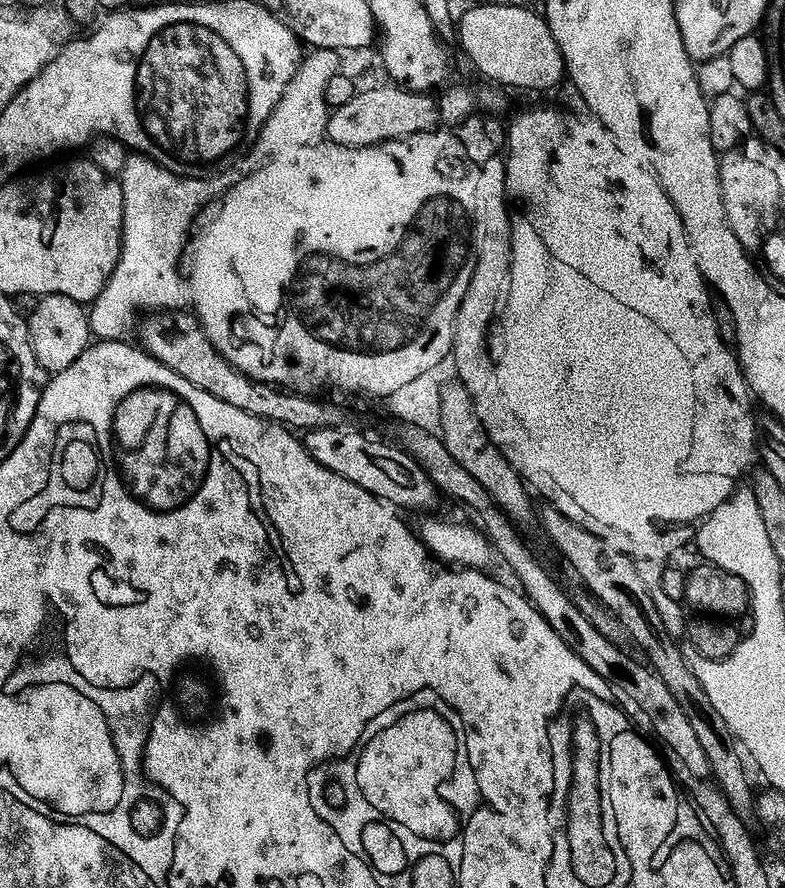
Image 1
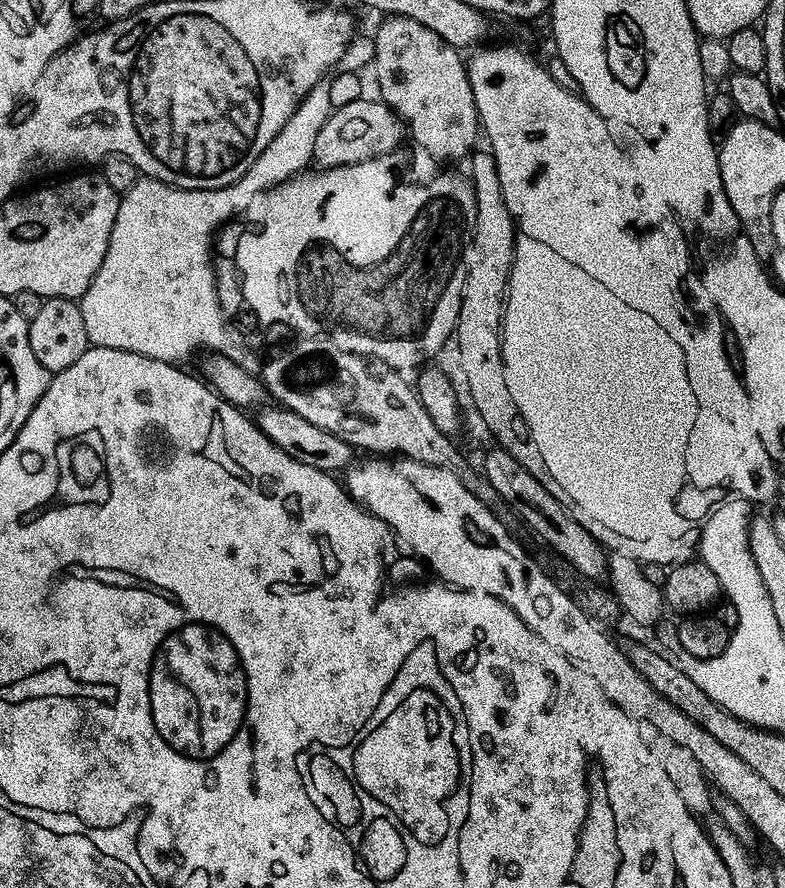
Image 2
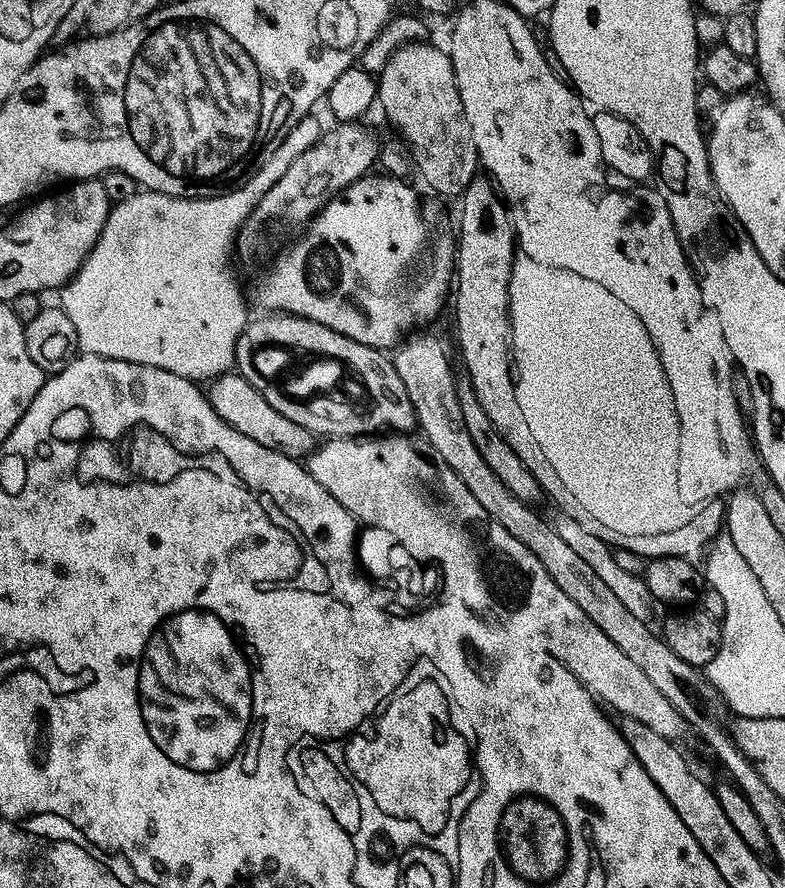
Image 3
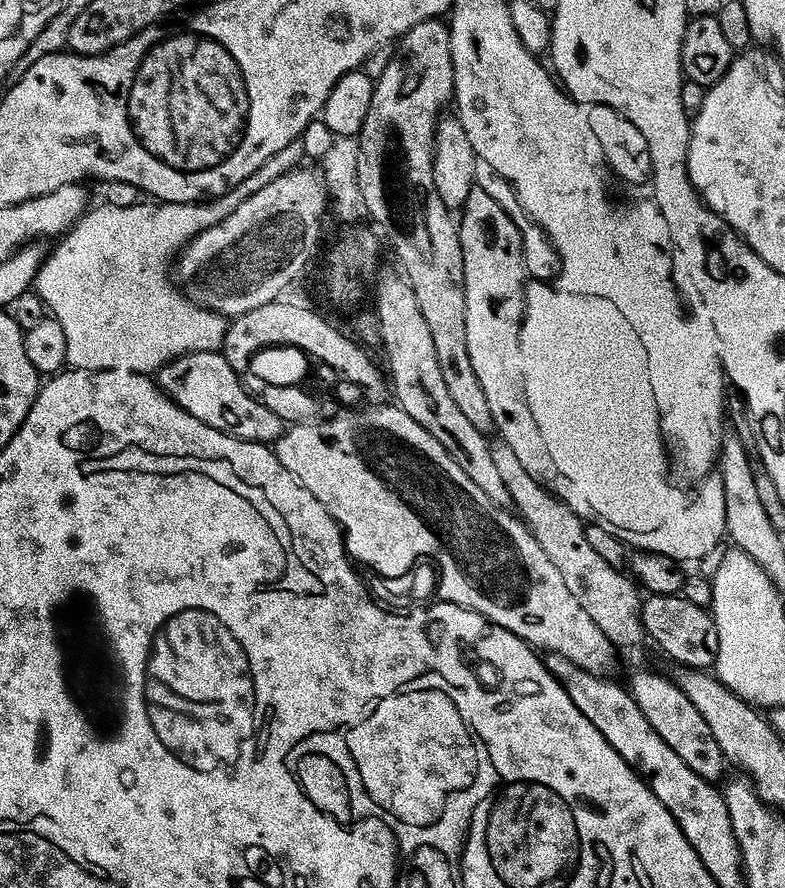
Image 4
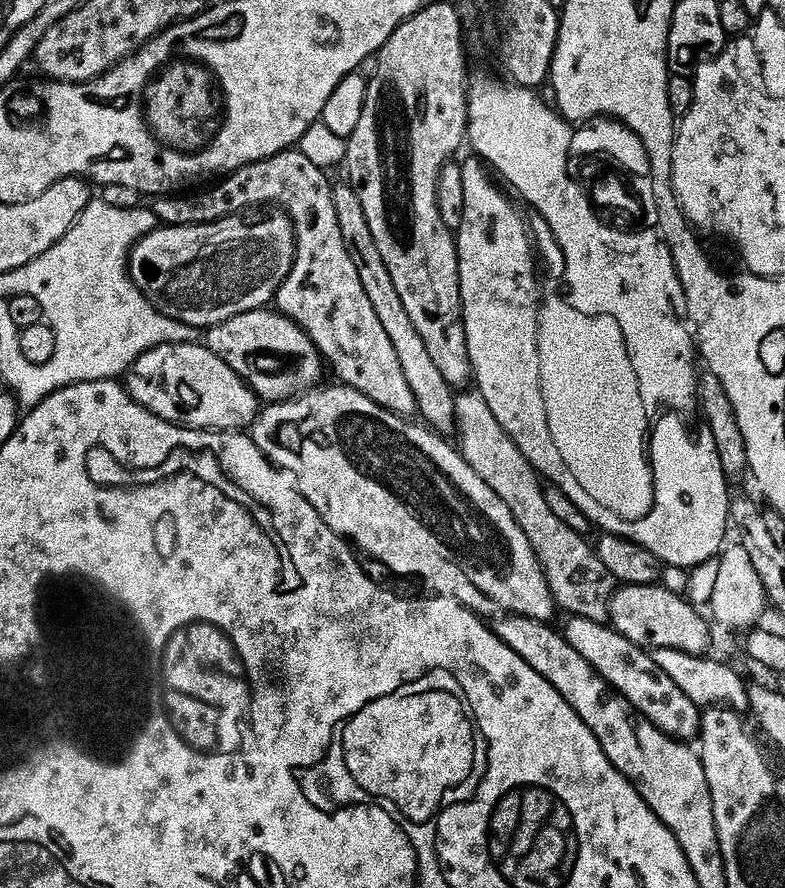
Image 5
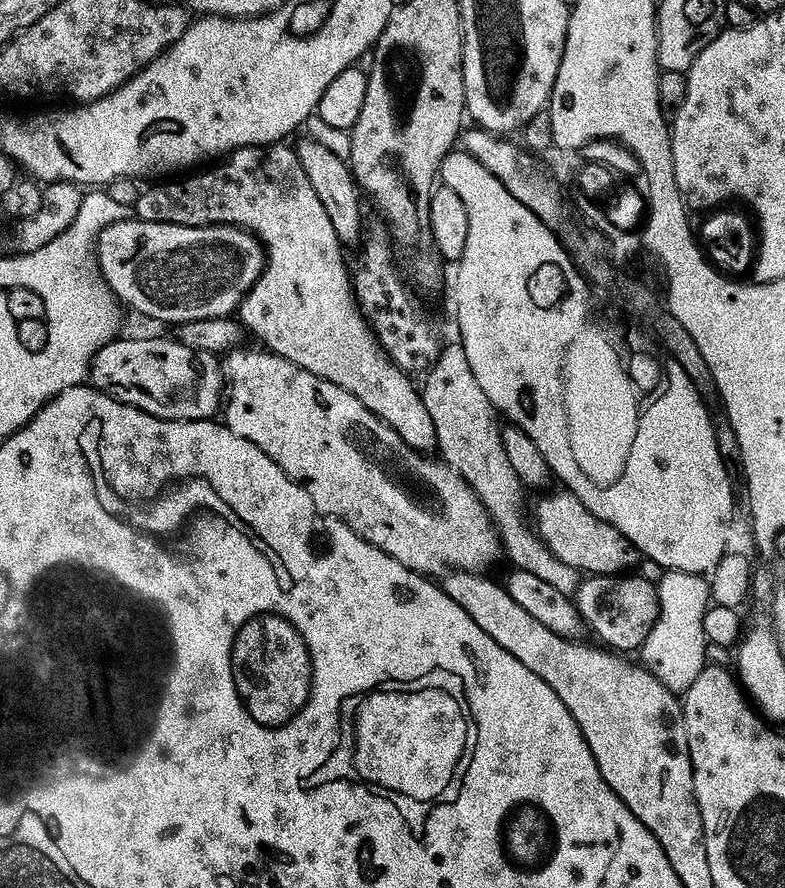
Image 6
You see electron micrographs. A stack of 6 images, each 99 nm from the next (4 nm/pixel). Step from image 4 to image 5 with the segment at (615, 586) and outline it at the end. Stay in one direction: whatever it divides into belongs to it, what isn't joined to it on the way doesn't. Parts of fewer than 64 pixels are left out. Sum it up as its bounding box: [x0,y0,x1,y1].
[454,390,614,621]

